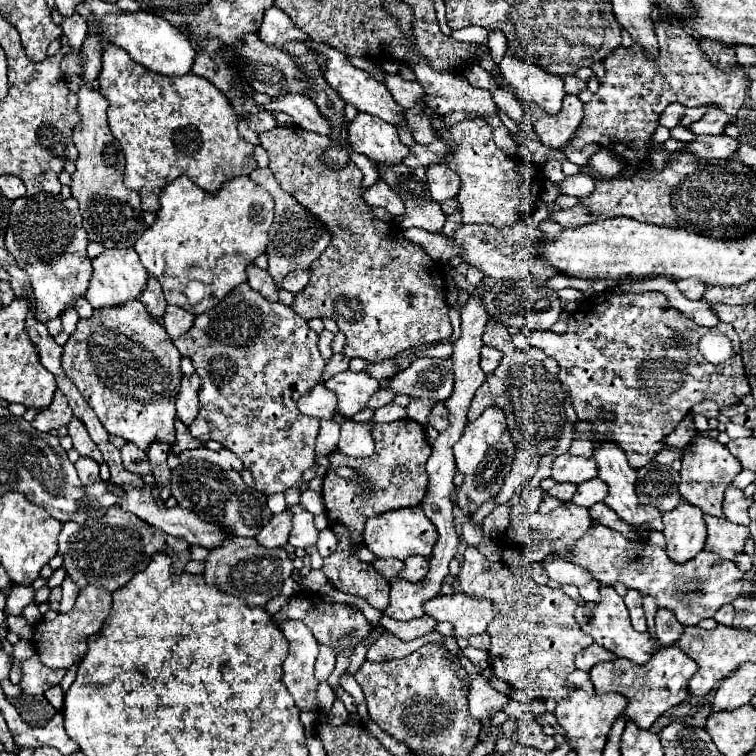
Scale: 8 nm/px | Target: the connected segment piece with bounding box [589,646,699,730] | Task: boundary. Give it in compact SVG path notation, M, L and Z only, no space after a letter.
M669 646L669 648L661 648L645 666L637 666L629 660L617 658L611 662L597 664L589 672L589 676L591 676L591 682L593 682L597 694L607 694L607 692L623 694L629 702L621 716L633 720L639 728L647 730L665 710L687 700L687 696L689 696L687 682L697 672L697 668L699 666L695 660L691 660L687 654L683 654L677 646Z

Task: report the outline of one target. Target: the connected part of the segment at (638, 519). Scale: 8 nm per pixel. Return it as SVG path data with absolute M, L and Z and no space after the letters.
M579 422L579 432L581 434L587 434L593 444L595 444L595 462L599 466L599 478L609 486L609 492L605 496L605 504L619 516L619 520L635 526L635 528L647 528L647 530L657 530L661 532L663 530L663 520L661 520L661 512L655 510L653 506L643 506L639 504L637 500L637 494L635 494L635 482L637 482L637 474L635 470L629 466L627 462L627 456L623 454L623 450L619 450L619 446L615 442L597 442L595 440L595 432L591 430L591 424L589 422Z

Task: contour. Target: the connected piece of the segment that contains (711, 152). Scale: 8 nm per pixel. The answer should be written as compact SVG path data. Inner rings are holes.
M703 136L703 138L695 138L693 142L687 142L681 150L675 152L681 154L681 152L687 152L687 154L695 154L699 158L705 158L705 160L713 160L713 158L729 158L731 154L735 154L739 146L739 140L735 138L729 138L729 136Z

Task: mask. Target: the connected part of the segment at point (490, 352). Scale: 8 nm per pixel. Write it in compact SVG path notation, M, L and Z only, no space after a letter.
M483 346L481 348L481 370L485 374L491 374L501 362L501 352L497 348L491 348L491 346Z

